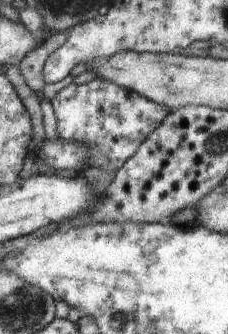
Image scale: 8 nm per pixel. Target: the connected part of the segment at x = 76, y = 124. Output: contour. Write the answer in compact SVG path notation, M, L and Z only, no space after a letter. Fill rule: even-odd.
M98 77L82 85L72 83L66 86L52 98L51 104L57 118L58 137L63 141L86 145L91 149L89 166L82 166L82 169L95 166L104 172L116 172L126 160L132 158L140 144L144 143L146 137L162 124L170 111L166 105L155 103L137 92Z

